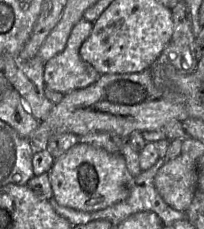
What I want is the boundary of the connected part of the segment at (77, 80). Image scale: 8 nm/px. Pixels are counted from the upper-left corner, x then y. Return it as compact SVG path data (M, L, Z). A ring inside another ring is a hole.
M84 18L72 28L64 50L44 63L45 86L66 94L98 80L101 75L79 55L80 47L92 29L93 23Z

